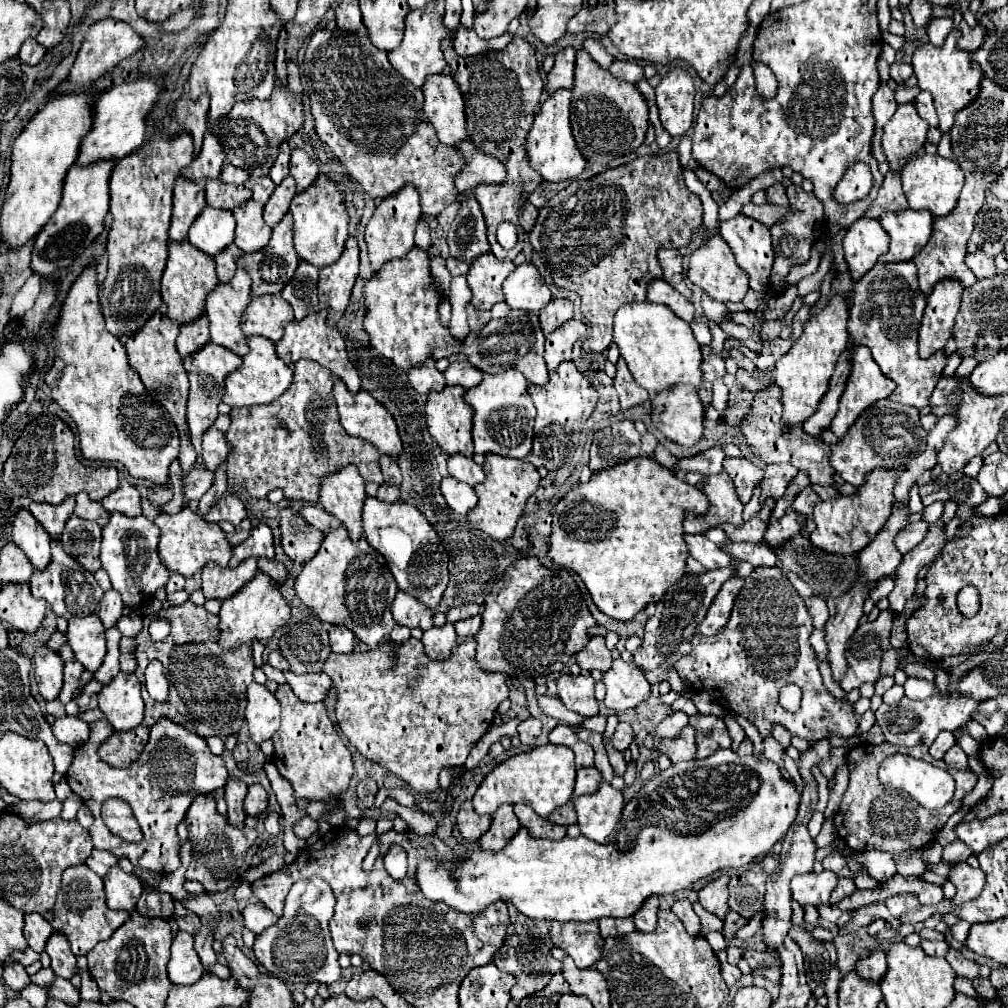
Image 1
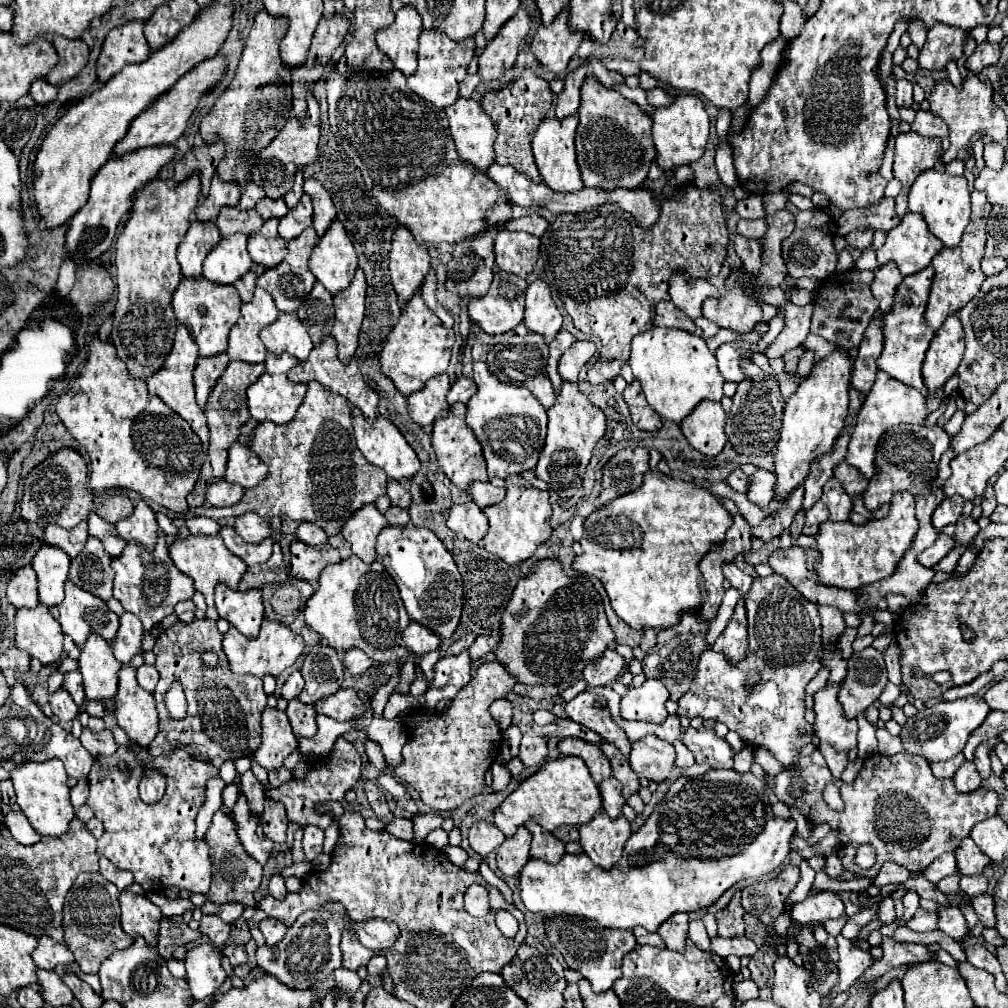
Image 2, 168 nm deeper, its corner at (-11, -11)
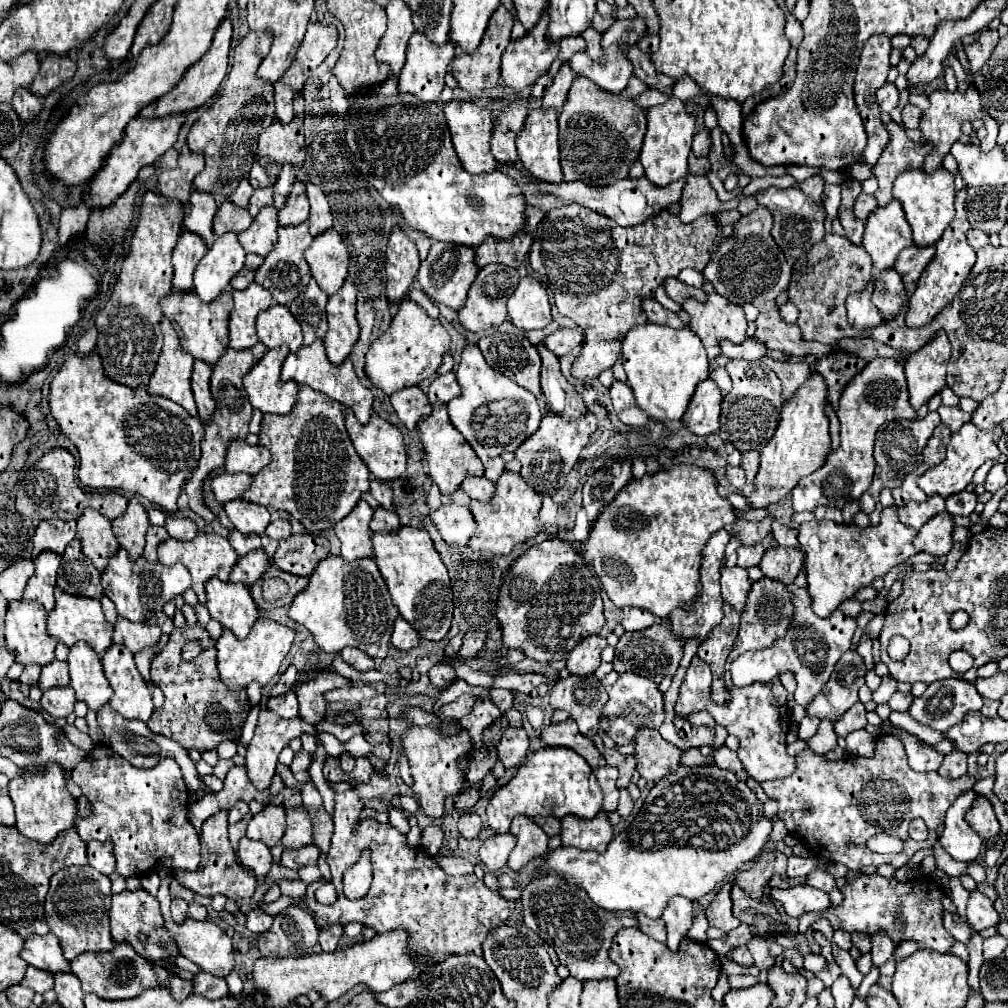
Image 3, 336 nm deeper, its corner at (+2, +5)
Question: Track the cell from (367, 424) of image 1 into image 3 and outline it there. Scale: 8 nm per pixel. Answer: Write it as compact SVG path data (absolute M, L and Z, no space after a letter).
M347 410L345 414L345 426L349 432L349 438L357 450L357 454L361 456L361 460L365 462L365 466L369 468L369 472L381 480L381 482L391 482L395 478L401 478L405 468L407 468L407 454L405 454L405 446L403 446L403 434L391 426L389 422L385 422L381 416L373 414L369 424L359 424L353 416L353 410Z

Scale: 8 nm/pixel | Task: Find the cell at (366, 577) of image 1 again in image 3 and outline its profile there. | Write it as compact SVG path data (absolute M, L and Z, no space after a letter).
M341 556L325 558L311 574L309 588L297 594L289 606L289 618L303 624L323 652L337 654L345 646L351 646L371 658L387 656L389 638L397 616L399 612L391 602L387 584L373 558L355 560L351 564L345 564Z

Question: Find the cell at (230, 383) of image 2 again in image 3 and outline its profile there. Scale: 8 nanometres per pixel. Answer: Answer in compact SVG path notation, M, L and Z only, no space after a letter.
M257 344L255 348L249 348L249 350L233 350L233 348L229 348L229 352L225 352L221 356L219 364L213 368L211 392L213 392L217 410L215 410L213 418L203 424L205 438L201 442L201 460L199 460L199 466L195 468L195 472L193 472L193 476L191 476L189 484L187 484L189 508L193 512L197 512L201 518L205 518L205 524L215 522L217 516L203 504L203 490L201 490L203 482L205 482L205 478L211 472L215 472L221 466L225 466L225 452L229 450L229 442L245 440L247 434L249 434L249 422L251 422L251 416L253 416L253 406L249 404L249 396L243 390L243 376L249 372L249 368L253 368L257 364L257 360L261 360L265 350L267 350L265 344Z

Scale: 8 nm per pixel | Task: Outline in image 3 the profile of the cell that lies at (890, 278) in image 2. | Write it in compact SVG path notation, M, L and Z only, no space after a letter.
M891 268L879 274L875 292L873 292L873 304L879 308L883 322L893 320L903 308L907 308L907 292L903 288L901 276Z

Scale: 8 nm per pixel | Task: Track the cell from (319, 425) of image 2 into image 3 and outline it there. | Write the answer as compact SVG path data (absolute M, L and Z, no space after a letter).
M301 386L291 414L263 414L259 438L261 446L269 448L273 458L263 472L253 476L245 500L289 512L309 534L331 530L355 508L361 494L369 490L369 470L347 436L341 406L321 392Z

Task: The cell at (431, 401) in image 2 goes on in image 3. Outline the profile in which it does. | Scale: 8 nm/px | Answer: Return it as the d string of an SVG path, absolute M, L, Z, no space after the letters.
M419 386L403 388L401 392L391 394L391 404L407 430L413 430L417 422L431 412L431 404Z

